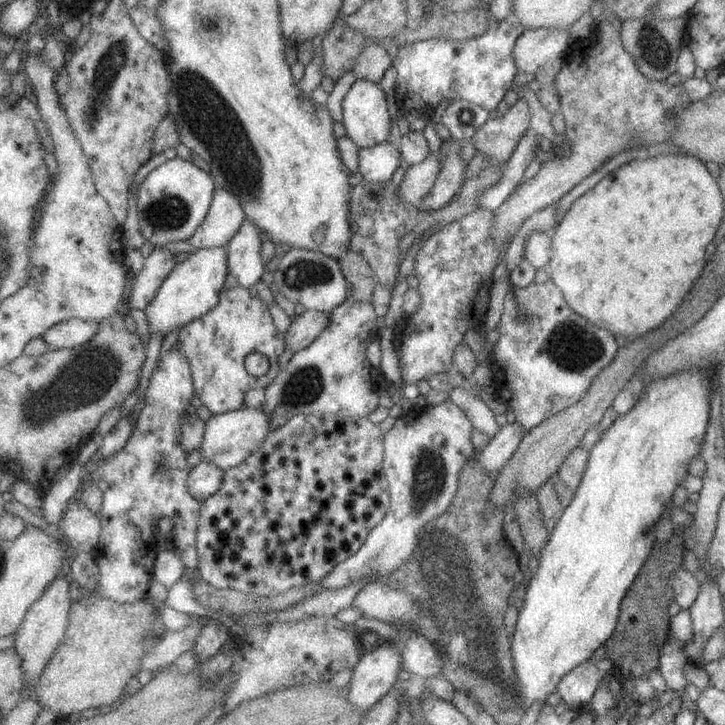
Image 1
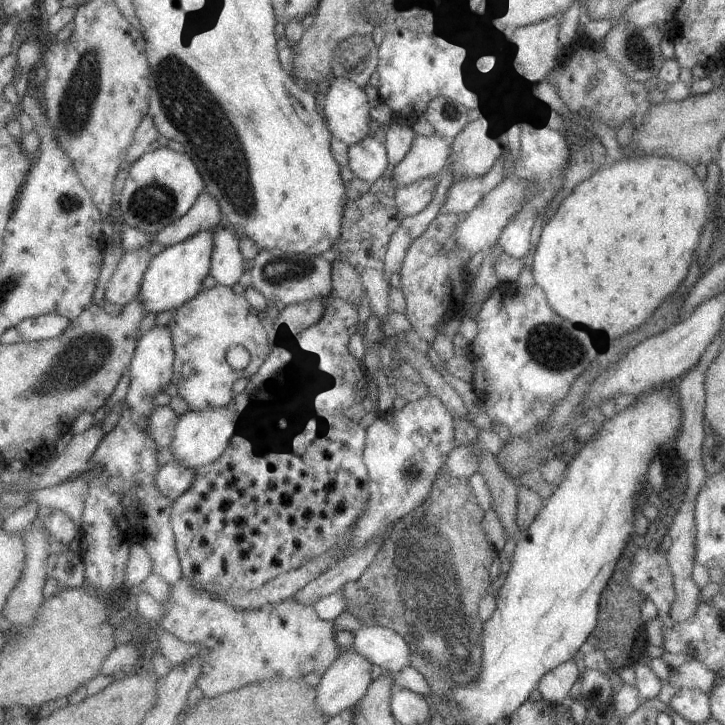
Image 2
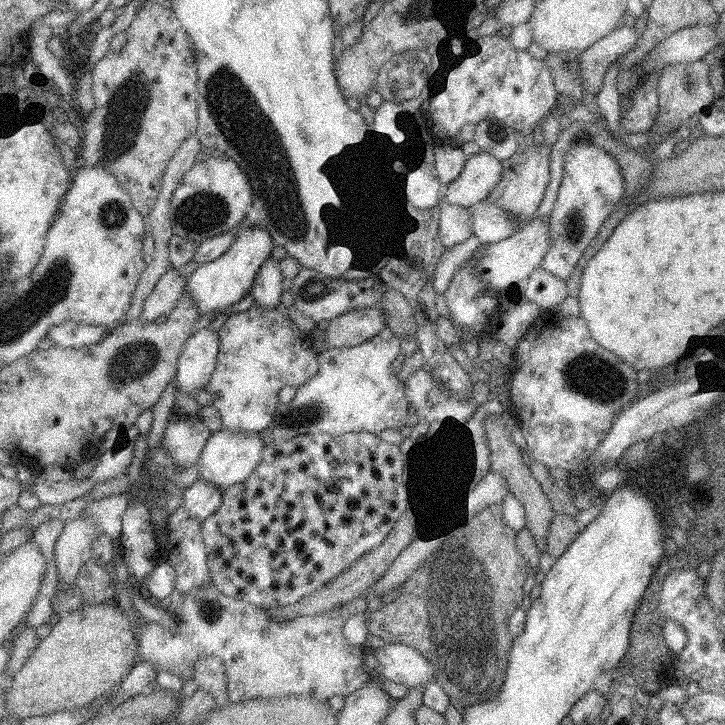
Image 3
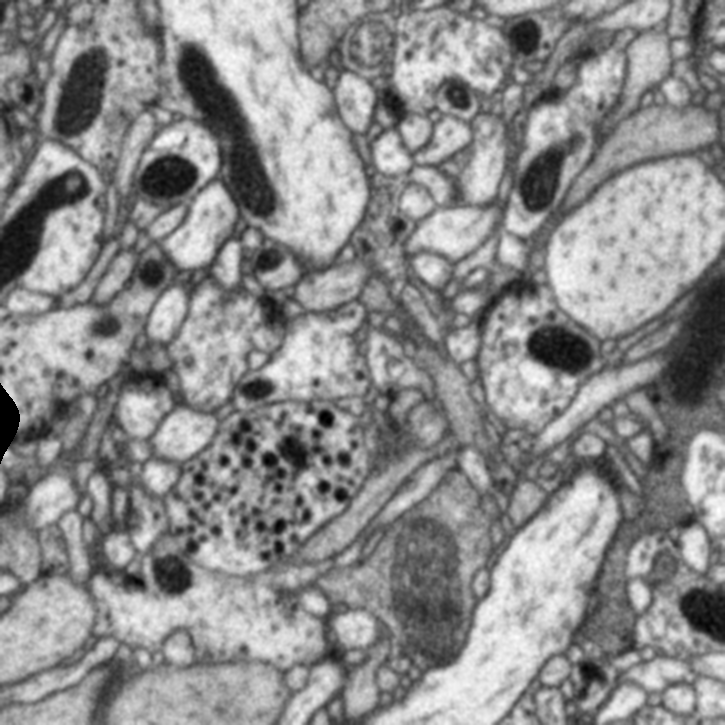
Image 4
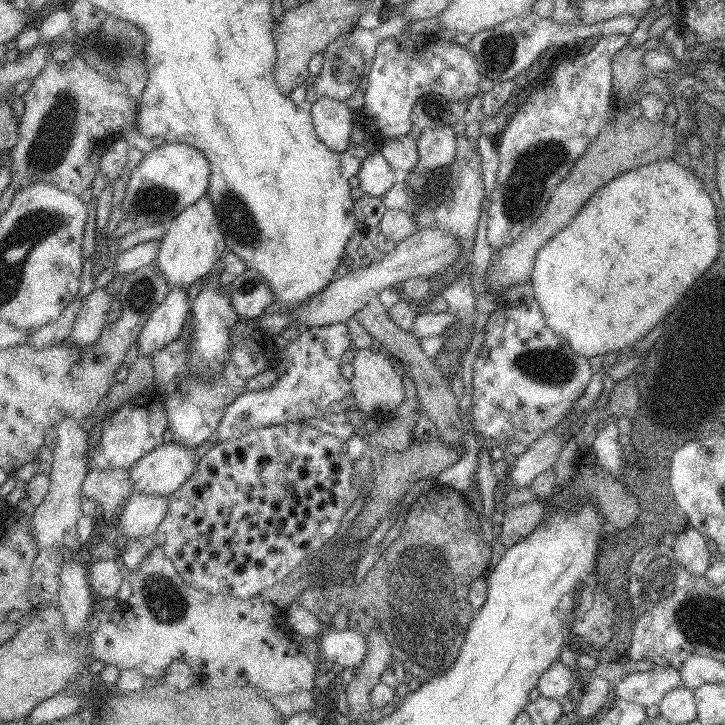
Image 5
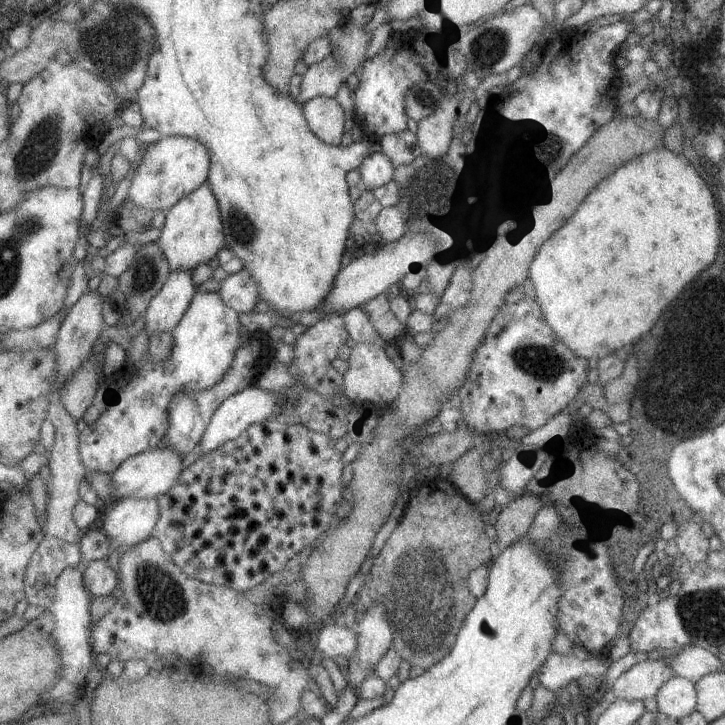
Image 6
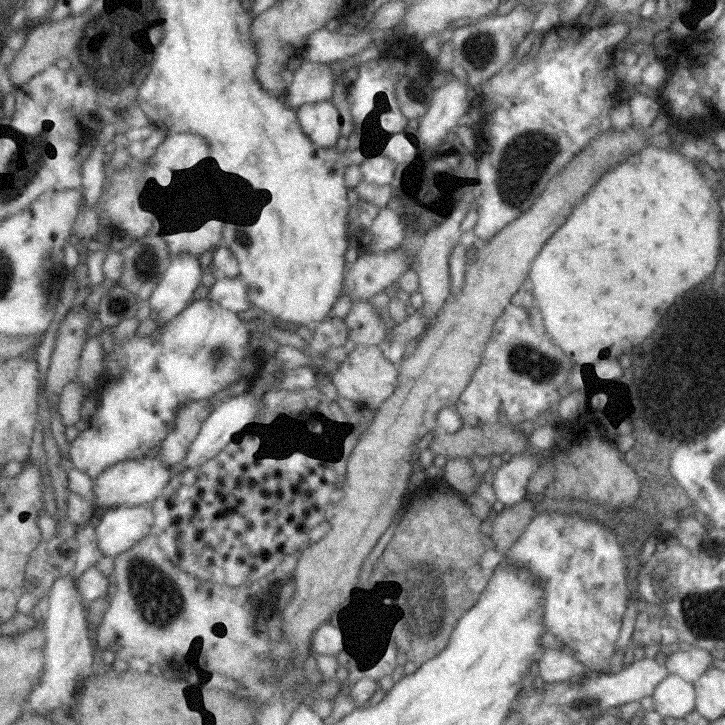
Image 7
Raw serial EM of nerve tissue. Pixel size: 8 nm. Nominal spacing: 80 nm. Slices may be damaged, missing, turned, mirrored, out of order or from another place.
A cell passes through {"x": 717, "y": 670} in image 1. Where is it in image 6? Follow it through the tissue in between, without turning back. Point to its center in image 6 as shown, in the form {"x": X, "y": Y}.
{"x": 641, "y": 682}

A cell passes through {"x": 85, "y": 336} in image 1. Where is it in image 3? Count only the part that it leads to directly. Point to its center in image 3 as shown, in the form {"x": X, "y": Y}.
{"x": 68, "y": 335}

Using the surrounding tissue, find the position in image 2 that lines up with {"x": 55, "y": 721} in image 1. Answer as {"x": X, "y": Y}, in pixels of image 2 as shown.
{"x": 32, "y": 711}

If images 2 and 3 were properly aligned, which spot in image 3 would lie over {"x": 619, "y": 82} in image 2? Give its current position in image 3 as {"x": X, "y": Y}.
{"x": 672, "y": 112}

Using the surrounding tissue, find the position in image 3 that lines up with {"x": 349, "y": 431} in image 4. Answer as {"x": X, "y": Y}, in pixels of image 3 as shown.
{"x": 382, "y": 464}

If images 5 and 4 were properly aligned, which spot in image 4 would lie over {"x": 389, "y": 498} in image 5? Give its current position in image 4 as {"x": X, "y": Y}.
{"x": 394, "y": 480}

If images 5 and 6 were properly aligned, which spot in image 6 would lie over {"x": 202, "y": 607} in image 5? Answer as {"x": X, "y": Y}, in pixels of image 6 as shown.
{"x": 203, "y": 601}

